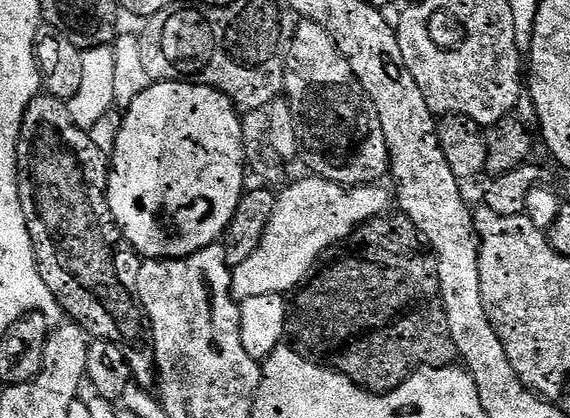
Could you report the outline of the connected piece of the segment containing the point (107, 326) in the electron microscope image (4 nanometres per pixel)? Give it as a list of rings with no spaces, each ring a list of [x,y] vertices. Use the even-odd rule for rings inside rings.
[[[41,94],[33,98],[30,106],[26,106],[26,114],[22,118],[22,130],[20,131],[20,141],[16,147],[16,157],[18,158],[18,178],[20,179],[20,201],[22,202],[22,210],[26,218],[26,226],[30,230],[30,238],[32,245],[36,251],[36,261],[40,267],[42,274],[42,282],[46,282],[46,286],[50,286],[50,290],[54,294],[54,298],[60,304],[61,309],[65,313],[68,312],[73,321],[79,324],[89,337],[97,340],[109,340],[120,345],[120,349],[126,354],[126,358],[130,362],[130,370],[132,371],[132,379],[139,384],[141,388],[151,389],[157,383],[158,373],[156,370],[156,355],[152,349],[151,335],[146,334],[146,317],[144,309],[140,306],[140,301],[136,299],[138,294],[138,270],[142,263],[141,257],[135,248],[129,244],[128,240],[120,232],[120,227],[116,224],[116,220],[112,216],[112,211],[108,205],[108,174],[110,171],[110,156],[107,151],[104,152],[91,140],[89,133],[85,129],[80,128],[74,122],[74,118],[70,118],[70,110],[65,101],[59,100],[55,96],[49,94]]]

